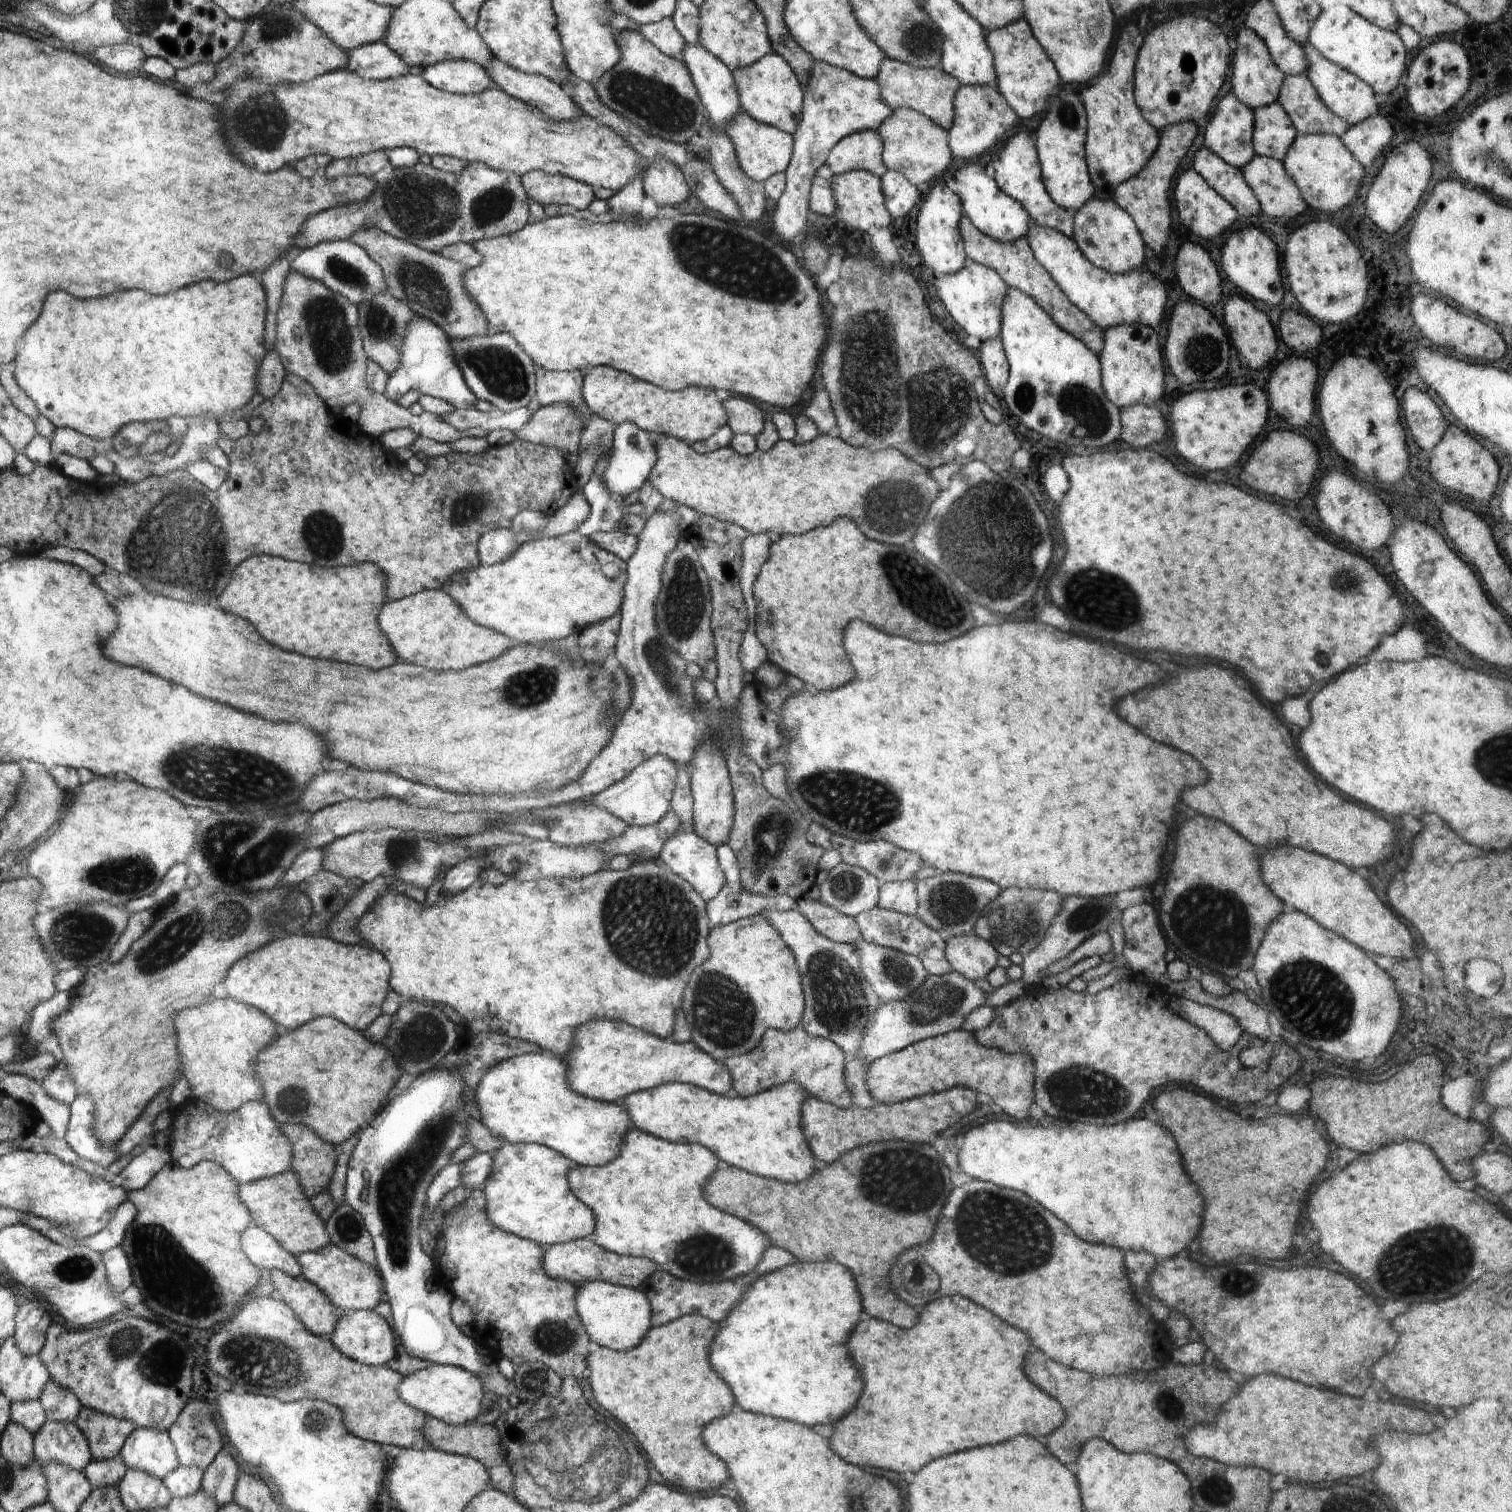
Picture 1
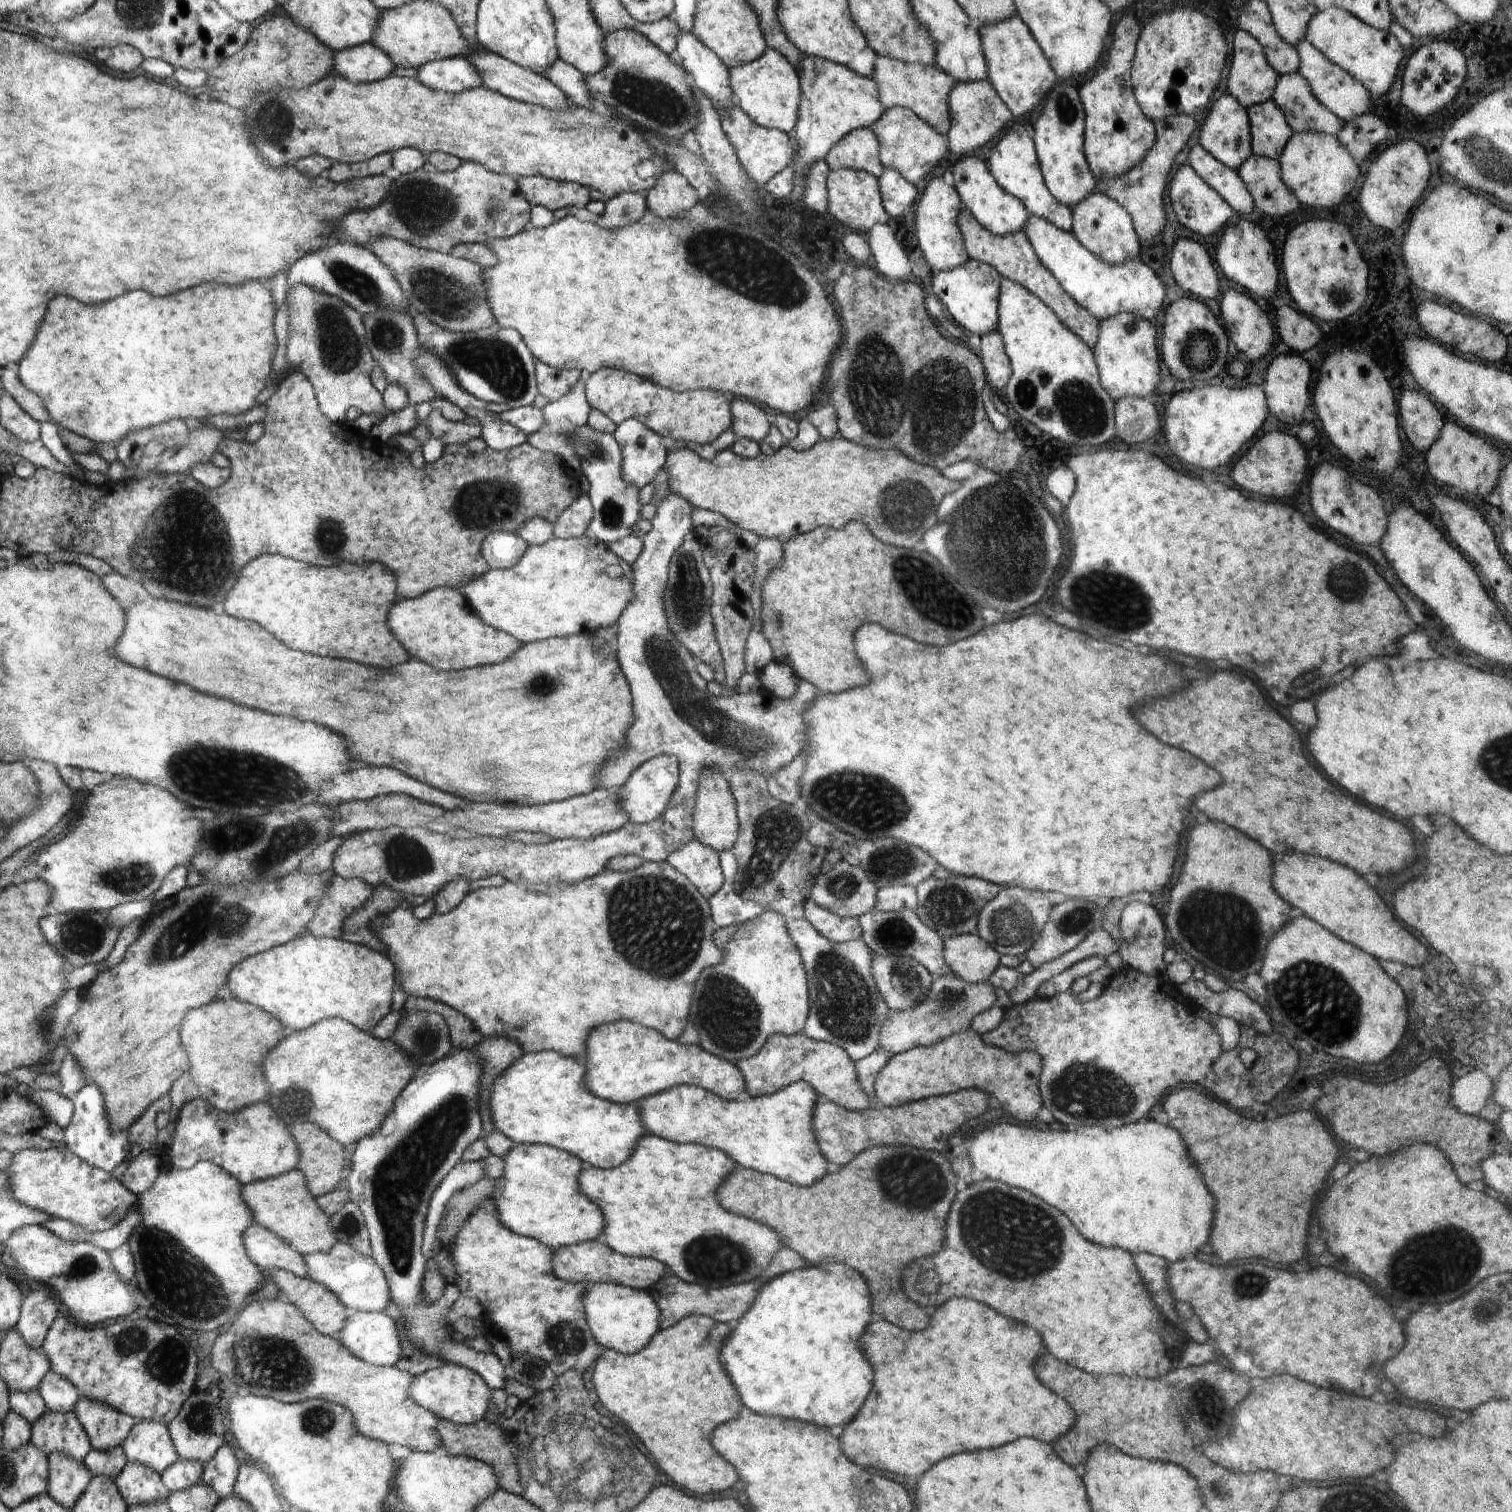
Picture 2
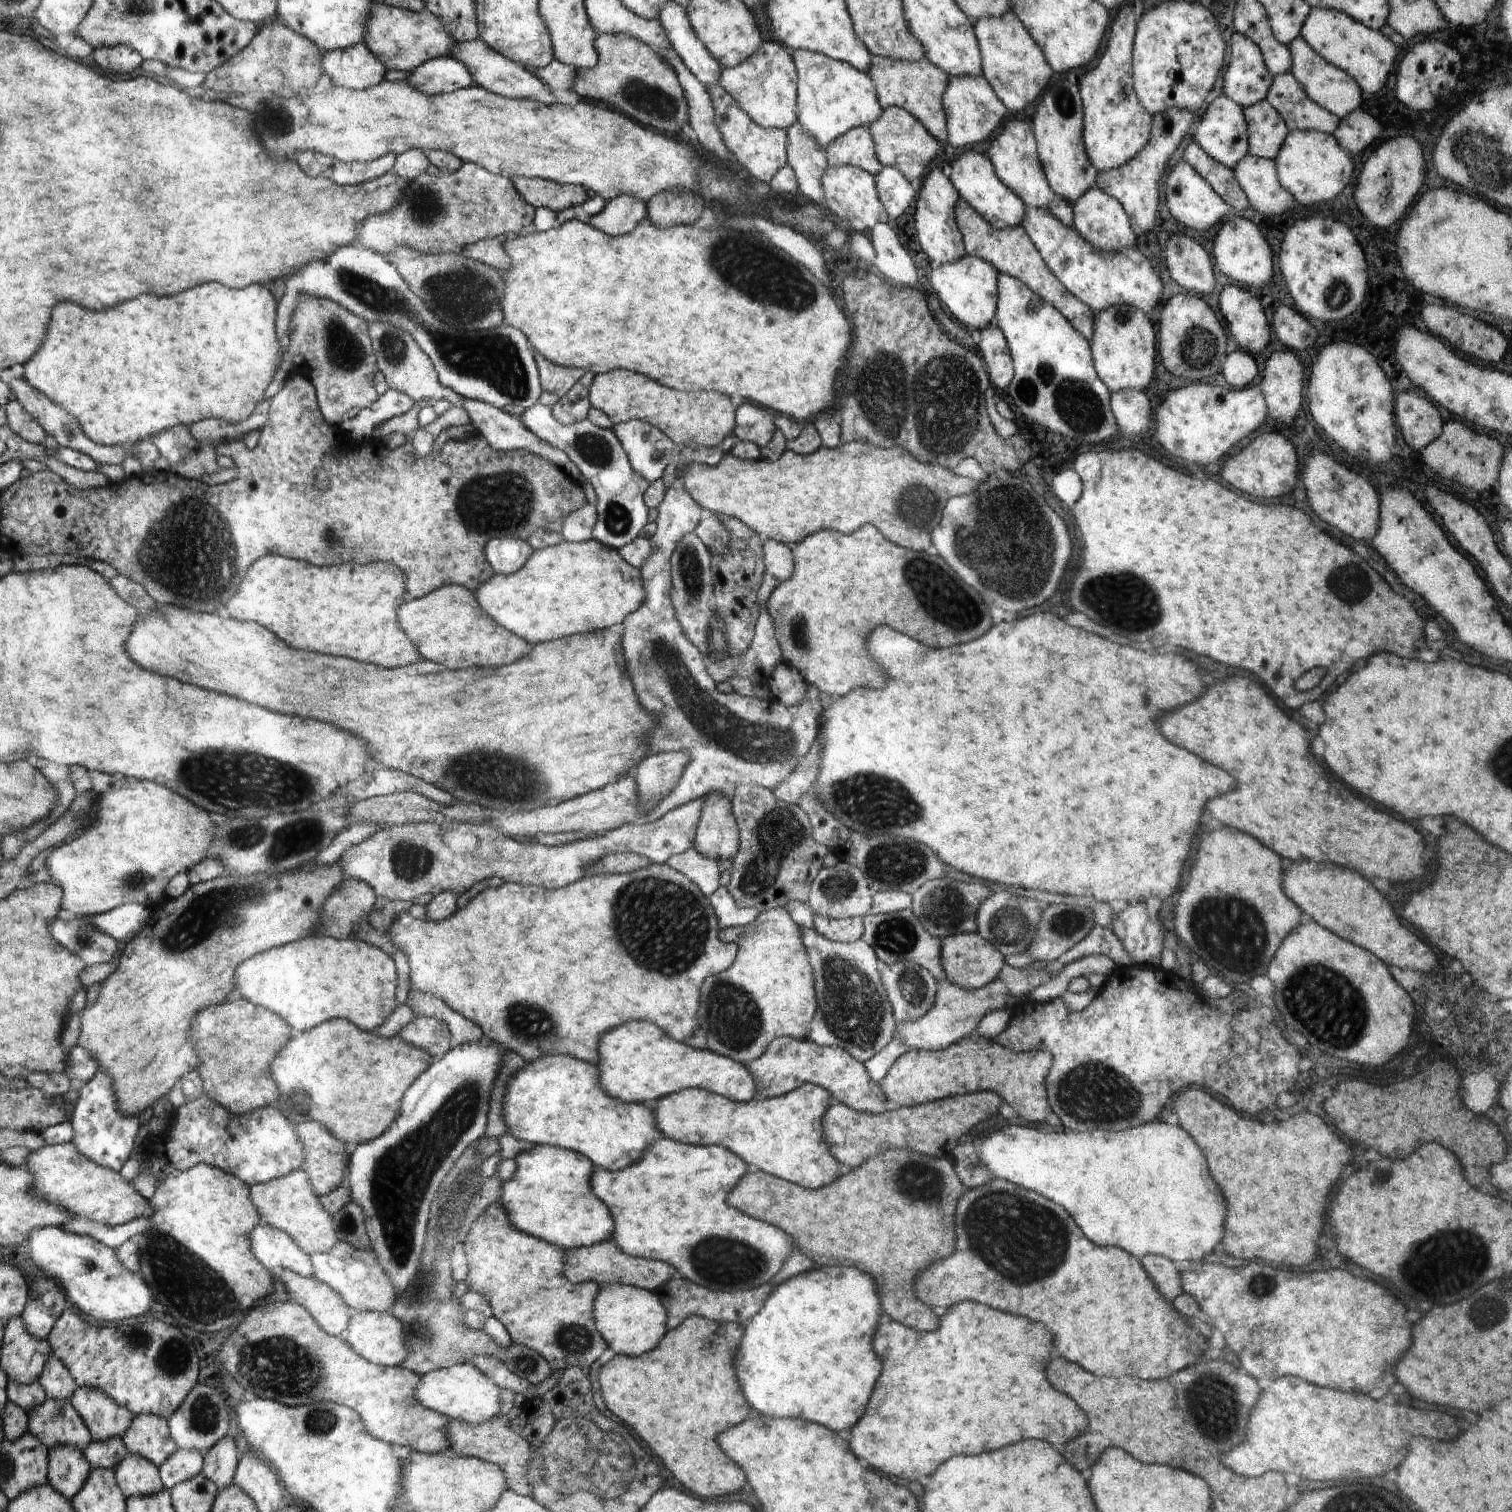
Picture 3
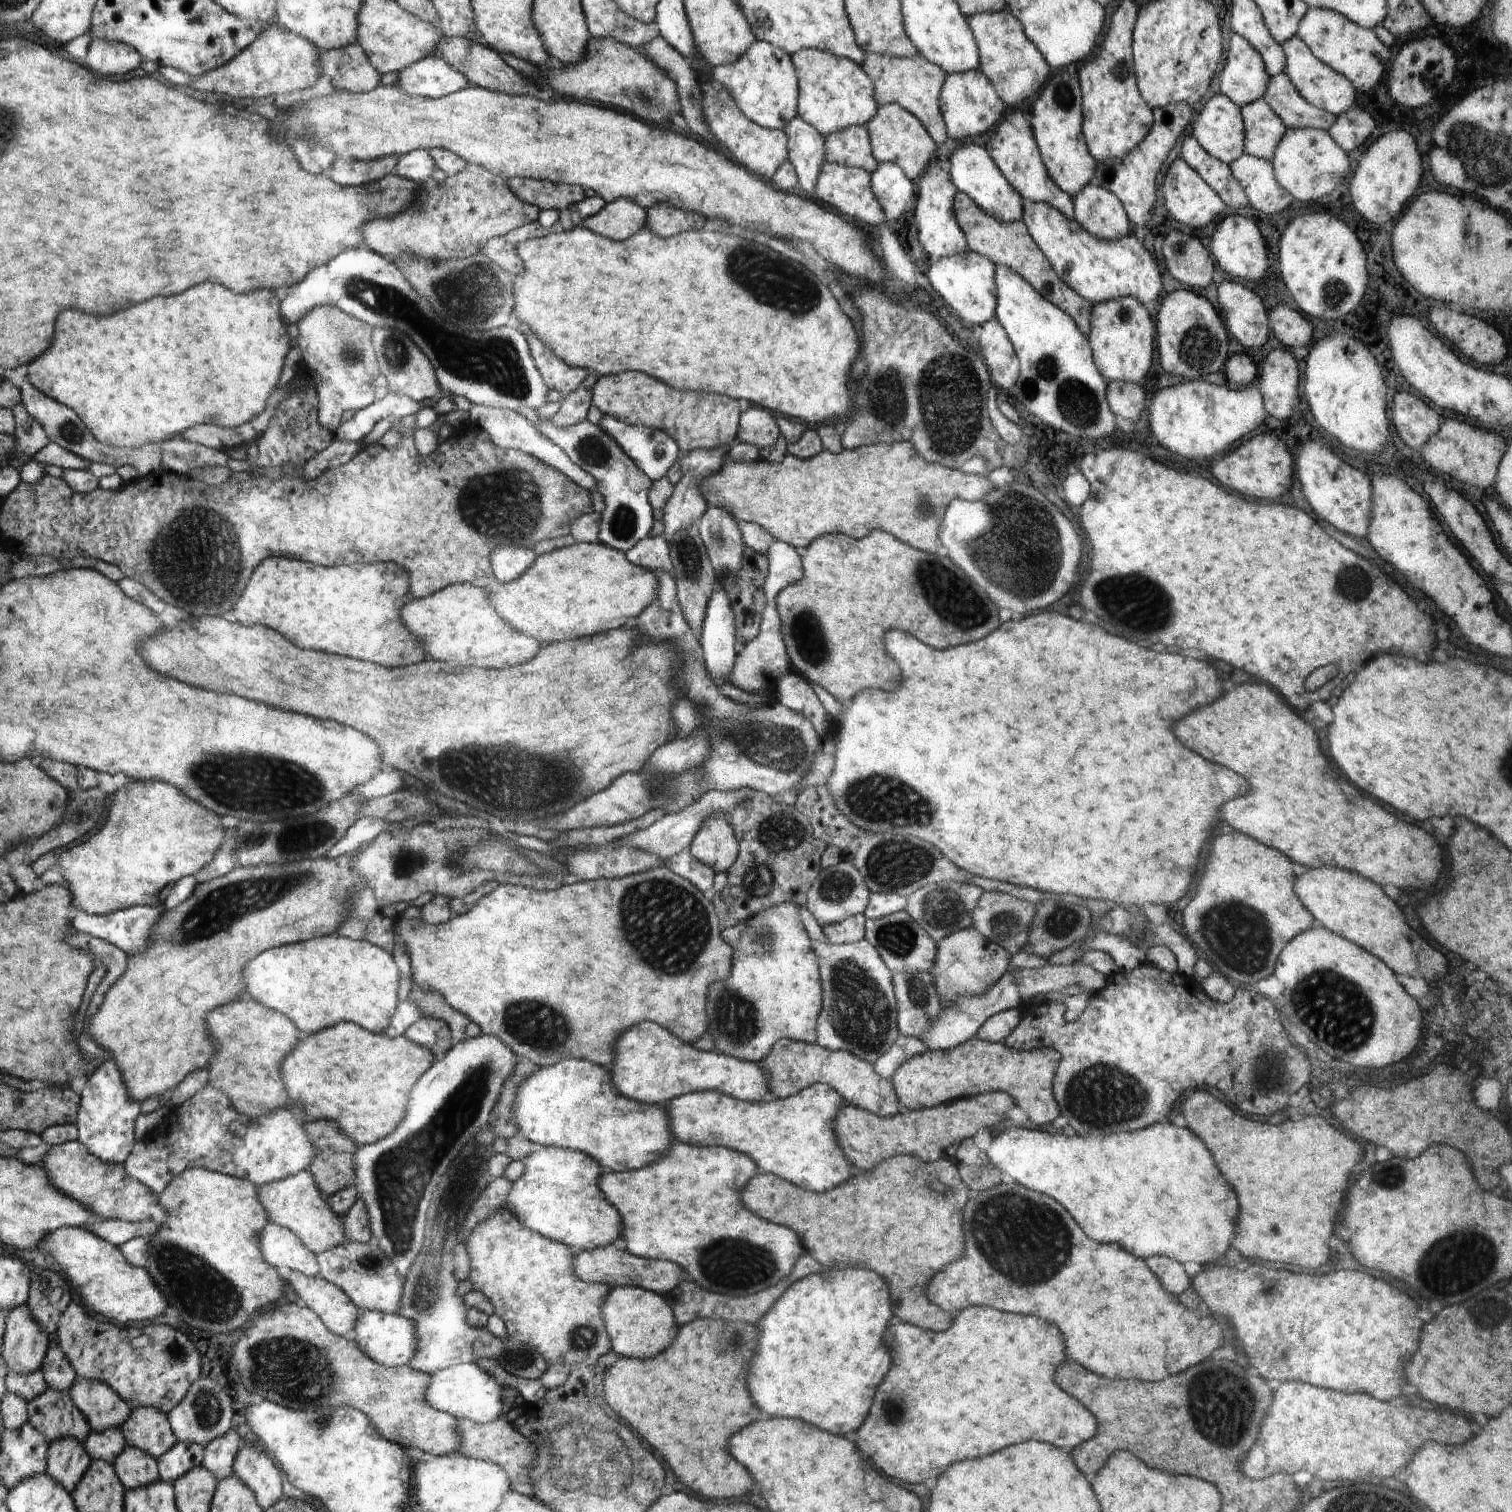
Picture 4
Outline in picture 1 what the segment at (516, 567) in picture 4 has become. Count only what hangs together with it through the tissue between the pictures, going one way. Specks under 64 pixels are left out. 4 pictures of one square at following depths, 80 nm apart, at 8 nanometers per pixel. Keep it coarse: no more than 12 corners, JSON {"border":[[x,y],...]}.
{"border":[[512,528],[481,536],[477,551],[482,565],[497,565],[519,546]]}

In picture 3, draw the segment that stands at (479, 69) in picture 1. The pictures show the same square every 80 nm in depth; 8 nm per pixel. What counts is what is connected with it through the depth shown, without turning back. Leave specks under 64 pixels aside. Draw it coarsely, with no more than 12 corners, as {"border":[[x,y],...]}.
{"border":[[441,56],[422,63],[408,82],[430,96],[472,87],[462,61]]}

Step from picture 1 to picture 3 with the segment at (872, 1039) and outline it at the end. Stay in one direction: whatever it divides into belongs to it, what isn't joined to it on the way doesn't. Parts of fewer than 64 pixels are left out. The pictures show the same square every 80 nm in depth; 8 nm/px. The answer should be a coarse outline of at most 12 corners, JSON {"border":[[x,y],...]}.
{"border":[[939,984],[934,1006],[896,1023],[909,1050],[947,1049],[976,1031],[1010,994],[982,988]]}

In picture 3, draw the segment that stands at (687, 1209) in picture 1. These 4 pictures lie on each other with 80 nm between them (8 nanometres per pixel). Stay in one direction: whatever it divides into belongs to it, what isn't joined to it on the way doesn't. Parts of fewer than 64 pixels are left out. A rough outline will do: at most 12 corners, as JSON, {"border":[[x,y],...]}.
{"border":[[654,1141],[596,1169],[612,1240],[716,1292],[767,1282],[786,1232],[726,1202],[751,1166]]}

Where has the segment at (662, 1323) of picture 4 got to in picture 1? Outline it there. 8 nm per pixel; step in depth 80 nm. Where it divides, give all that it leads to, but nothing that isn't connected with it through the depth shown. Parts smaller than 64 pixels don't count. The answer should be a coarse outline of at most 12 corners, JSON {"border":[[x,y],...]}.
{"border":[[606,1281],[577,1286],[589,1339],[636,1348],[653,1326],[640,1288]]}

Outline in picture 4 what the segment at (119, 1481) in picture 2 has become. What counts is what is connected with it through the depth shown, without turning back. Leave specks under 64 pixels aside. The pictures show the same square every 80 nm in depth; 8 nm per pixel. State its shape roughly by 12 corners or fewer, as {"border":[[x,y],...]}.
{"border":[[126,1445],[113,1464],[126,1488],[160,1478],[154,1456]]}

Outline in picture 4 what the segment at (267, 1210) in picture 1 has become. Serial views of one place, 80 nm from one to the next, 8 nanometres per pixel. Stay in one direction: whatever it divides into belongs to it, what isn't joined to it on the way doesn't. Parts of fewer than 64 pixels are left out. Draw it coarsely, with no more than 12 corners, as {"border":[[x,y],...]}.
{"border":[[309,1170],[261,1186],[274,1222],[314,1254],[348,1240]]}

